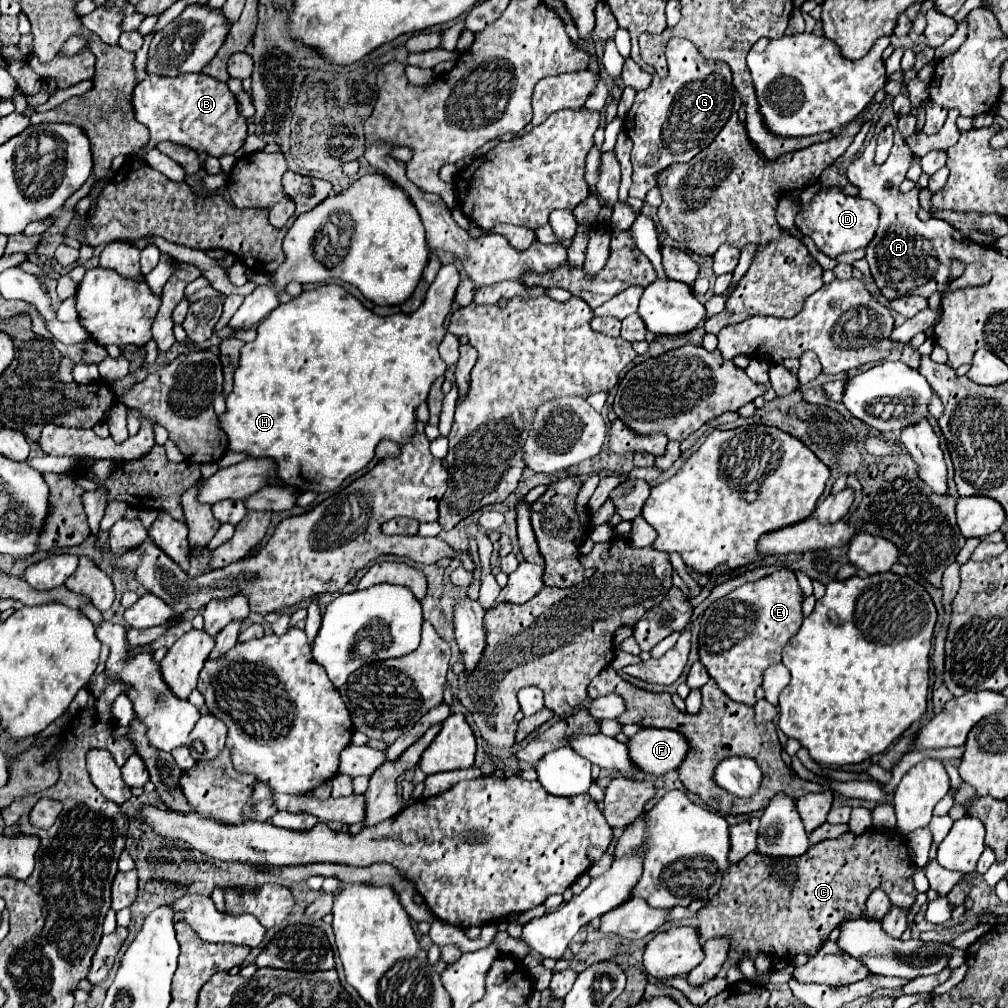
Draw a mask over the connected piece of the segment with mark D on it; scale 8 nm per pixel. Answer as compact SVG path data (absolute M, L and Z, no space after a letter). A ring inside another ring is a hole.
M840 188L820 190L816 194L812 206L798 214L796 228L802 234L810 236L816 242L818 250L822 250L822 238L826 238L824 252L830 258L836 258L838 254L848 252L848 250L860 250L860 248L866 250L868 248L868 244L872 242L876 228L878 228L878 208L870 200L860 200L854 196L842 194Z

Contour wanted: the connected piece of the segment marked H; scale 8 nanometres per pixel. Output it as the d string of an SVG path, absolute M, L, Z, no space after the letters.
M454 264L442 266L436 274L436 280L430 284L422 306L412 314L398 312L394 316L378 316L372 310L364 308L364 304L356 296L348 294L338 284L322 284L316 290L302 292L300 298L290 300L288 304L280 304L272 314L268 314L258 324L256 340L246 342L240 350L240 366L234 374L234 390L226 398L226 414L220 416L220 424L224 426L224 432L228 436L228 448L234 450L234 452L248 452L254 458L274 458L278 462L278 476L286 484L294 486L298 492L304 492L304 490L328 492L328 490L338 488L348 476L366 468L368 462L374 458L374 448L378 446L380 440L392 438L398 446L410 442L412 436L416 434L416 408L428 398L428 392L430 392L432 384L436 382L436 378L444 376L444 372L446 372L446 364L438 356L438 344L442 342L442 338L446 334L444 320L450 314L452 300L454 300L458 284L460 284L460 274L458 274L456 266Z

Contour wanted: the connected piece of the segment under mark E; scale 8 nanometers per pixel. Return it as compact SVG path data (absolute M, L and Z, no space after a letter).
M784 568L780 572L774 572L770 576L756 580L754 584L748 582L732 590L730 594L712 602L704 610L700 620L700 660L724 694L728 694L736 702L744 702L750 706L756 704L754 692L762 684L764 670L782 660L782 648L800 630L800 624L804 620L802 600L804 600L804 594L802 594L802 588L798 586L794 572Z

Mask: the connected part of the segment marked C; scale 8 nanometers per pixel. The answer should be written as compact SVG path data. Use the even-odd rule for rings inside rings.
M866 830L864 834L846 832L840 838L824 840L814 846L804 856L788 858L788 856L766 856L760 852L748 854L738 864L732 864L732 872L724 876L724 884L716 898L708 900L704 908L698 912L700 936L702 940L710 940L716 936L730 938L730 958L740 964L744 958L756 960L760 954L770 958L780 958L792 962L796 954L806 954L808 958L816 956L820 946L826 942L830 932L840 926L840 922L848 916L860 918L866 910L866 900L872 890L884 890L890 900L900 908L910 908L916 896L912 874L916 866L912 862L906 838L896 830Z

